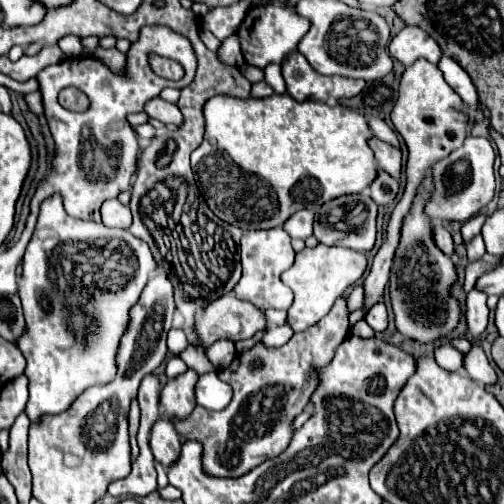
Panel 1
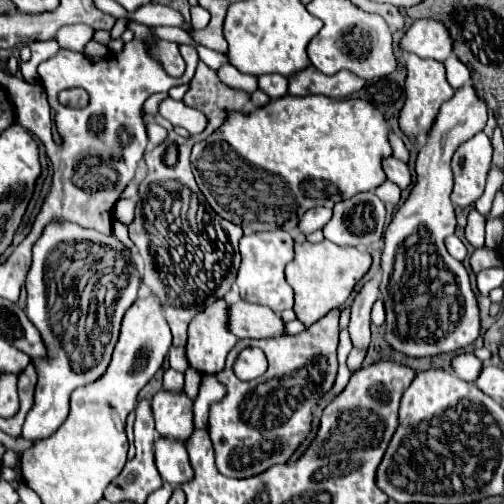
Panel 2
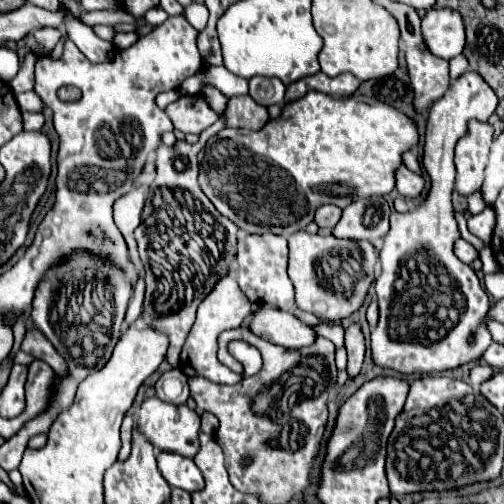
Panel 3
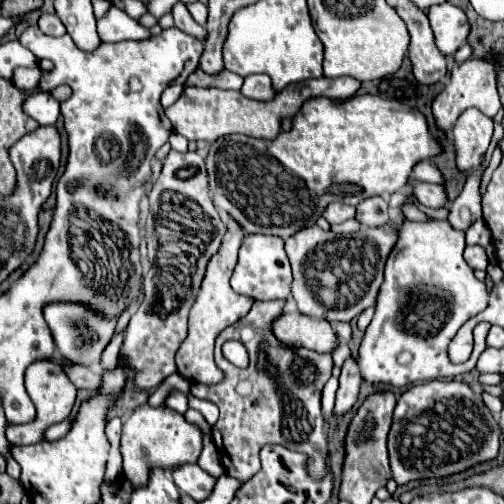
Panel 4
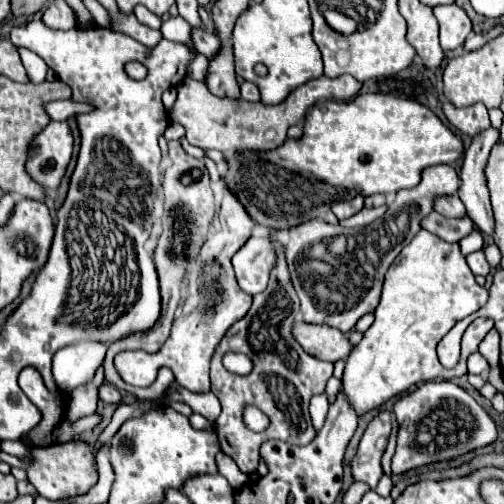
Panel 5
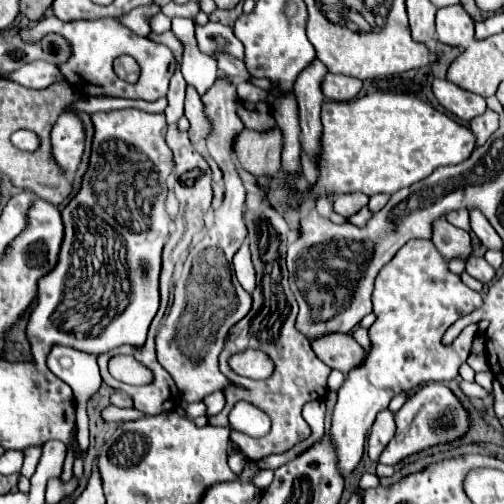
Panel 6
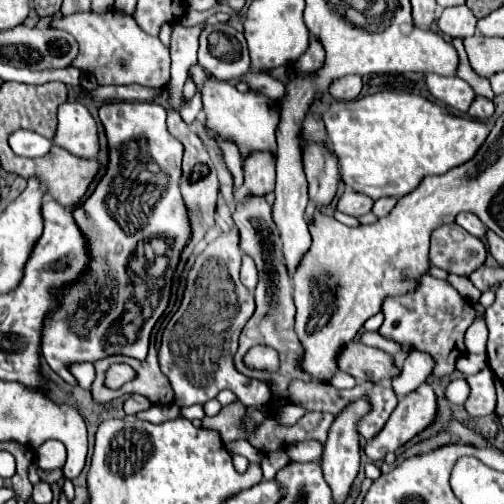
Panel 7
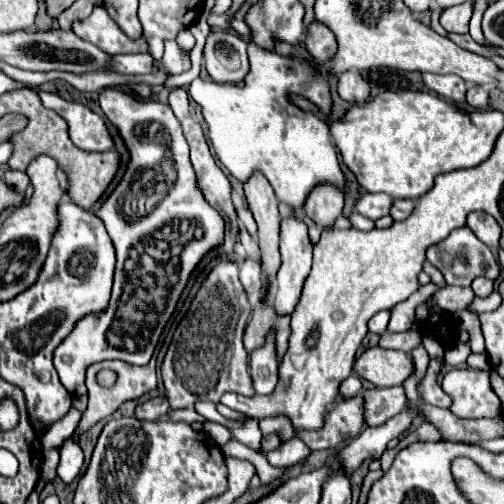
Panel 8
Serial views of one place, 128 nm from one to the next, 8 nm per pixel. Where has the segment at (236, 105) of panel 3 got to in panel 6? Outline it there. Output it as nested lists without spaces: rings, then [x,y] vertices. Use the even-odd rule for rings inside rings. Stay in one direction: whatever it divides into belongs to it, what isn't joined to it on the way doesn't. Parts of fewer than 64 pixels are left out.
[[[330,74],[324,76],[324,84],[322,84],[322,92],[328,100],[338,100],[338,102],[346,102],[352,100],[362,88],[362,80],[352,78],[352,76],[342,76],[342,74]],[[188,86],[186,88],[186,108],[184,108],[184,116],[190,122],[188,136],[190,136],[192,144],[204,142],[208,138],[208,132],[210,132],[210,120],[208,120],[208,114],[204,112],[202,98],[196,92],[194,86]],[[278,126],[264,132],[244,128],[240,136],[236,136],[232,152],[236,152],[238,162],[250,174],[274,176],[280,170],[282,132]]]

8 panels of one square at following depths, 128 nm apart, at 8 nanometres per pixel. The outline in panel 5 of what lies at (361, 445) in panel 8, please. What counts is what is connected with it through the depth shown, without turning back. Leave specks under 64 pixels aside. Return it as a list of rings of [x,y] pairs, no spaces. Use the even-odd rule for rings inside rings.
[[[450,380],[424,382],[414,392],[400,396],[394,404],[394,414],[402,418],[402,438],[398,438],[392,458],[392,474],[396,476],[490,446],[498,438],[496,424],[488,412],[464,388]]]

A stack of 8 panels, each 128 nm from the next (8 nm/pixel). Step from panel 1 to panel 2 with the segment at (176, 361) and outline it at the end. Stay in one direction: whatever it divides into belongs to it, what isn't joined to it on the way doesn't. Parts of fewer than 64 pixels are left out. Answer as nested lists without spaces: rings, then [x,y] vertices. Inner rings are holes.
[[[168,368],[168,370],[164,372],[164,388],[166,388],[166,390],[176,390],[176,392],[180,392],[180,390],[184,388],[184,374],[178,372],[178,370]]]

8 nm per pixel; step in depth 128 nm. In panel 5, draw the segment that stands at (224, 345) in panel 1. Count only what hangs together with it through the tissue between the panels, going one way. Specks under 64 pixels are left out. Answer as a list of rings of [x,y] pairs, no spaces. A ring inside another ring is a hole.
[[[232,192],[224,194],[222,206],[218,210],[218,222],[220,222],[220,230],[208,238],[208,244],[204,244],[204,252],[200,252],[200,260],[204,260],[204,268],[210,270],[190,266],[188,270],[190,296],[184,300],[182,312],[174,318],[172,336],[168,338],[168,342],[156,354],[132,350],[132,352],[120,352],[114,358],[116,370],[120,372],[124,382],[132,386],[150,386],[156,378],[158,368],[168,366],[184,388],[192,392],[210,390],[210,358],[214,354],[214,348],[218,346],[226,330],[234,322],[244,318],[252,306],[252,296],[244,294],[236,284],[230,260],[240,250],[240,246],[244,246],[244,242],[250,238],[254,222],[248,218],[244,206],[234,198]],[[204,280],[212,280],[212,288],[208,288]]]

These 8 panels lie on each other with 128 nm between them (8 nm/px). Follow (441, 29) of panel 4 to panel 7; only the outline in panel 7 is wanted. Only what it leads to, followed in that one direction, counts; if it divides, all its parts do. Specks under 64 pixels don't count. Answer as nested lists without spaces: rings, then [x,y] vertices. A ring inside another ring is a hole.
[[[454,6],[442,10],[438,18],[438,28],[448,38],[468,38],[476,34],[476,16],[468,6]]]

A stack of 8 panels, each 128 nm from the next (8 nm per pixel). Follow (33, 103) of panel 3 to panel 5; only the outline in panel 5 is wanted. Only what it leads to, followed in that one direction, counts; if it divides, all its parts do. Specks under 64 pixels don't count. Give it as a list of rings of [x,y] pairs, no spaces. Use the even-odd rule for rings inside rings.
[[[56,100],[56,102],[46,102],[44,104],[44,112],[54,122],[62,122],[62,120],[66,120],[70,116],[76,116],[76,114],[88,112],[88,110],[92,110],[92,106],[76,104],[76,102],[72,104],[72,100]]]

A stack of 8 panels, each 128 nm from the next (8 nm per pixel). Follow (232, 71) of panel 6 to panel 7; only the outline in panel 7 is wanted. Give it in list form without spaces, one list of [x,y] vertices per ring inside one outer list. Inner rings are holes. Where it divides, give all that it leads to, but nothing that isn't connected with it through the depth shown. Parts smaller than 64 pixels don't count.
[[[248,70],[248,72],[242,76],[242,80],[244,80],[250,88],[260,90],[264,96],[268,96],[268,98],[272,98],[272,100],[280,100],[282,96],[284,96],[284,90],[286,90],[282,82],[274,80],[272,76],[268,76],[268,74],[264,74],[264,72],[252,72],[252,70]]]

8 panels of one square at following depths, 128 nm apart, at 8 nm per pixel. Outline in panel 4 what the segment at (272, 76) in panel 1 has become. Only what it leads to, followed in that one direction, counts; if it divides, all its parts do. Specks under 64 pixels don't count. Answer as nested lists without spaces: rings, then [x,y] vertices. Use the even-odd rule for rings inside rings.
[[[266,74],[246,76],[244,78],[244,86],[242,86],[240,92],[246,98],[254,98],[254,100],[260,100],[260,102],[268,102],[268,100],[272,100],[276,96],[276,90],[272,86],[272,80]]]

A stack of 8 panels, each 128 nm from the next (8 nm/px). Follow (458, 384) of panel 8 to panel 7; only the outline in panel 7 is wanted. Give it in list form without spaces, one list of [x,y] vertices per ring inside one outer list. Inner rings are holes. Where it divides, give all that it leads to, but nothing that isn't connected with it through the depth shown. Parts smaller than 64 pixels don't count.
[[[484,368],[478,374],[468,376],[466,382],[472,388],[470,398],[464,404],[468,414],[470,416],[490,416],[492,414],[492,398],[496,398],[496,390],[494,390],[490,368]]]

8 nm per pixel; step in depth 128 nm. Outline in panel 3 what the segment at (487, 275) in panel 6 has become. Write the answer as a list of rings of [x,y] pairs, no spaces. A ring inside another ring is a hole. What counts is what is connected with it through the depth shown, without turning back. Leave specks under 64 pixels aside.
[[[458,238],[456,244],[454,244],[454,254],[464,262],[464,264],[472,264],[476,258],[478,258],[478,252],[474,250],[472,244],[468,244],[466,240]]]

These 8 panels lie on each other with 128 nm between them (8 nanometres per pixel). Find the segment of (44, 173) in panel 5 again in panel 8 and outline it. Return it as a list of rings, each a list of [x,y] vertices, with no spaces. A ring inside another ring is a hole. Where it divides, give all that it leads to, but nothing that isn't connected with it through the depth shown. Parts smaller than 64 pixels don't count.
[[[42,92],[40,98],[44,106],[52,108],[56,114],[68,122],[70,140],[80,150],[86,150],[86,152],[112,150],[114,144],[104,120],[98,114],[94,114],[90,108],[78,102],[64,100],[56,94],[48,94],[48,92]]]

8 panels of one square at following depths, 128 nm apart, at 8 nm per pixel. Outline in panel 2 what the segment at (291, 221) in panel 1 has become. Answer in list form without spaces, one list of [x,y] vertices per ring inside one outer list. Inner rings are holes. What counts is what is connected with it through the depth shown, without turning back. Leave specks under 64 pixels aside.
[[[312,208],[312,210],[308,210],[308,212],[300,218],[298,228],[300,228],[300,232],[302,232],[304,236],[308,236],[308,234],[320,230],[320,228],[330,220],[330,216],[332,216],[332,210],[330,210],[330,208]]]

